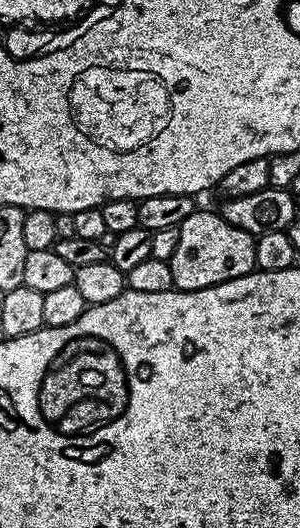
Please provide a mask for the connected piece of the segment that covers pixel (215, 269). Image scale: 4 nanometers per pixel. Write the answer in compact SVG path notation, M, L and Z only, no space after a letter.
M194 209L193 214L187 216L187 220L183 220L183 224L177 227L177 231L179 244L175 244L175 252L168 260L176 289L211 288L227 280L252 274L257 269L254 235L243 232L243 228L235 228L235 224L227 224L220 213Z

